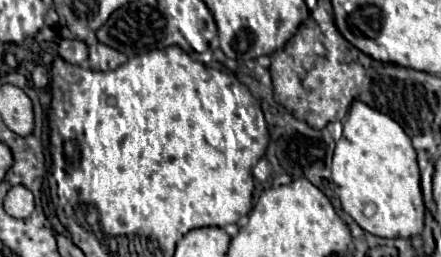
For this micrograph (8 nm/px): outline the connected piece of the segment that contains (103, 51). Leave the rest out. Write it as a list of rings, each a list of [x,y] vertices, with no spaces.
[[[102,43],[90,45],[90,59],[88,59],[88,67],[92,71],[110,71],[120,67],[122,63],[126,63],[128,57],[120,51],[114,51],[112,47],[106,47]]]

